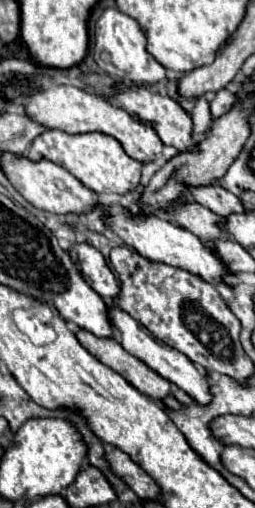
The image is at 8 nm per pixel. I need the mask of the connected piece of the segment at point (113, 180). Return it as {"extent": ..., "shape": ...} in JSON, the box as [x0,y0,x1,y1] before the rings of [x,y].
{"extent":[24,129,142,193],"shape":[[[48,129],[42,133],[30,149],[24,153],[24,157],[32,161],[48,159],[60,167],[66,167],[82,185],[92,189],[94,193],[128,193],[134,191],[140,185],[140,171],[142,163],[130,159],[126,151],[120,147],[116,139],[104,133],[82,133],[82,135],[70,135],[64,131]]]}

